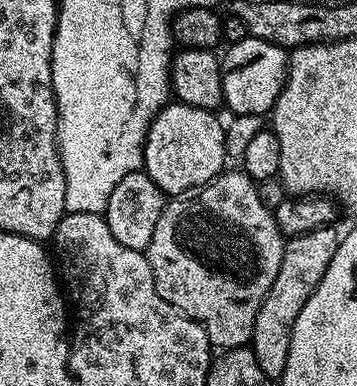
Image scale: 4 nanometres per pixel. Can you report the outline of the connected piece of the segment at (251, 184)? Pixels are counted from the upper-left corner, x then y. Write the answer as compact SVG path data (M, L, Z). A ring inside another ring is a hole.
M225 170L195 194L188 194L183 198L176 198L165 203L162 218L158 218L158 226L154 226L154 238L150 238L150 246L146 250L150 270L154 274L154 286L158 290L158 294L162 294L162 298L166 298L166 302L170 302L170 306L174 306L182 315L188 316L194 322L201 324L206 330L213 349L216 350L242 348L251 341L254 322L258 318L258 310L262 306L274 278L278 278L278 266L282 266L286 237L278 230L274 212L262 204L257 185L257 181L251 180L243 170L236 170L236 172Z

